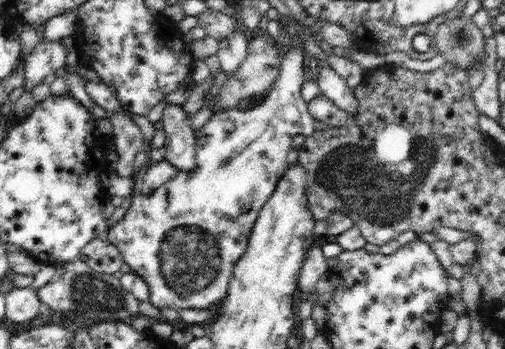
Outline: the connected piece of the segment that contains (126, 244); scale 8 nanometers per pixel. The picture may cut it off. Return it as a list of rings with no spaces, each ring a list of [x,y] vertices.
[[[292,44],[286,49],[286,54],[281,63],[279,76],[267,96],[265,101],[261,105],[256,107],[241,110],[241,109],[227,109],[215,113],[211,120],[202,127],[203,135],[196,139],[196,162],[195,169],[185,172],[177,172],[177,175],[166,181],[164,185],[158,187],[153,191],[145,191],[142,194],[133,196],[131,206],[126,210],[125,215],[114,223],[111,227],[106,229],[103,238],[113,246],[117,247],[121,252],[123,263],[126,263],[130,267],[130,271],[133,274],[137,274],[145,280],[147,288],[149,288],[148,301],[151,305],[155,306],[159,311],[162,309],[174,309],[178,313],[183,309],[207,309],[211,305],[221,303],[228,294],[229,280],[233,273],[235,264],[239,261],[239,258],[245,253],[247,249],[247,241],[249,239],[249,233],[253,224],[259,215],[261,208],[263,208],[269,200],[269,197],[276,191],[277,181],[281,179],[281,175],[285,173],[285,167],[287,167],[287,153],[291,148],[291,142],[293,137],[301,134],[304,136],[313,136],[316,133],[315,123],[316,120],[309,114],[307,110],[307,102],[305,102],[300,95],[301,85],[305,82],[303,79],[303,61],[304,56],[303,47],[299,44]]]

